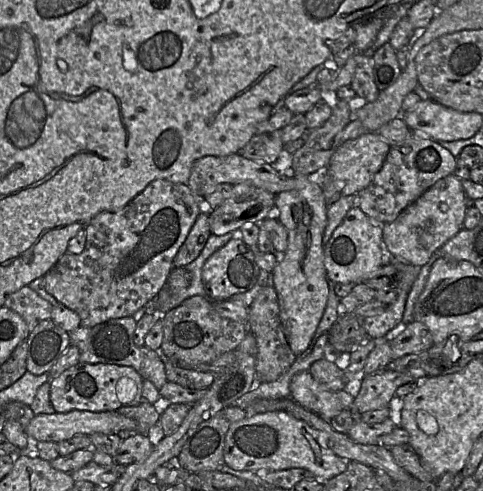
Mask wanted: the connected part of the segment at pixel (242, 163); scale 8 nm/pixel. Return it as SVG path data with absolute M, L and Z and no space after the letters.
M239 153L227 156L204 156L199 158L192 165L187 184L196 195L204 197L213 192L219 184L229 183L235 185L242 182L250 182L256 187L267 190L275 195L283 191L293 190L296 187L294 177L288 177L279 173L271 164L245 158Z

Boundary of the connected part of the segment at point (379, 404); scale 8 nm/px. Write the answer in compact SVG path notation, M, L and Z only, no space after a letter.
M385 370L376 374L366 375L352 406L356 417L370 410L391 407L396 390L409 382L416 381L409 371Z

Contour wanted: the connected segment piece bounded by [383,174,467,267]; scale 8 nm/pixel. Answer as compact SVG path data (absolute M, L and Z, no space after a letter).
M455 174L438 180L392 222L383 225L383 243L395 259L422 267L463 227L467 206L464 188Z

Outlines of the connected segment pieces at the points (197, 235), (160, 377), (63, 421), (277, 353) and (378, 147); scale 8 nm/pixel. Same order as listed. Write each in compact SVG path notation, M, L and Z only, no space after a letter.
M201 208L194 225L173 259L173 267L185 267L195 260L211 235L209 211Z
M137 317L112 319L91 328L87 349L81 352L80 363L104 363L134 368L144 380L149 380L159 390L168 380L165 361L159 351L146 346L138 347L134 343Z
M71 410L66 413L39 414L24 427L28 437L37 442L55 442L59 443L68 440L75 435L93 433L118 434L122 440L129 436L139 434L138 425L134 419L121 415L118 411L90 412L82 410Z
M264 287L249 306L248 329L257 341L257 382L276 381L290 369L297 356L292 352L281 324L278 296L274 287Z
M364 132L358 138L347 140L337 146L326 167L337 190L342 196L356 195L366 188L382 168L390 145L377 132Z

